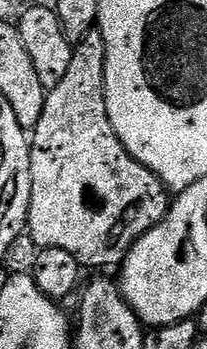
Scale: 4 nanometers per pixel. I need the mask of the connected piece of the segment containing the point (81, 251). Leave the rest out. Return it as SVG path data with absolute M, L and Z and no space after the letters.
M95 28L89 34L84 35L75 45L72 65L69 66L68 72L64 75L64 80L60 80L60 84L56 84L56 88L48 91L46 103L44 104L44 112L40 116L40 124L36 124L36 128L32 131L32 141L30 144L30 179L32 180L32 192L30 193L30 207L28 208L28 216L26 217L28 238L30 234L31 240L36 244L35 247L44 250L48 248L64 248L64 252L72 252L72 256L76 256L76 260L83 268L90 268L90 266L121 267L122 263L126 260L127 252L134 247L134 242L140 240L140 236L144 236L144 232L148 232L156 224L160 224L162 217L170 211L170 203L172 201L171 191L167 190L166 185L148 167L136 161L126 151L124 144L116 136L116 132L108 120L105 88L106 45L102 39L101 32Z

